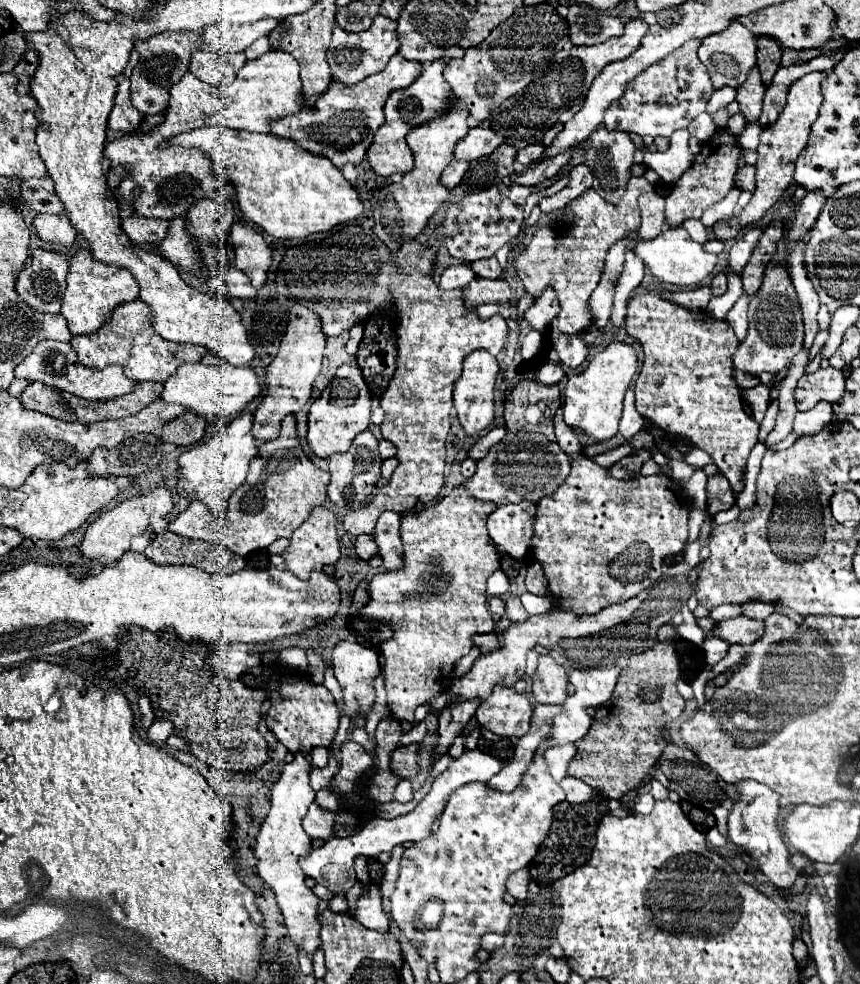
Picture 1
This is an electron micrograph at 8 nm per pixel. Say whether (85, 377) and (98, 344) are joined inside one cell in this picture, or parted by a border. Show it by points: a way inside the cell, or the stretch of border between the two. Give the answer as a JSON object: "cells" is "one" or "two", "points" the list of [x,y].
{"cells":"two","points":[[71,343],[81,364],[89,368],[96,368],[97,370],[118,364],[124,368],[125,374],[128,377]]}

